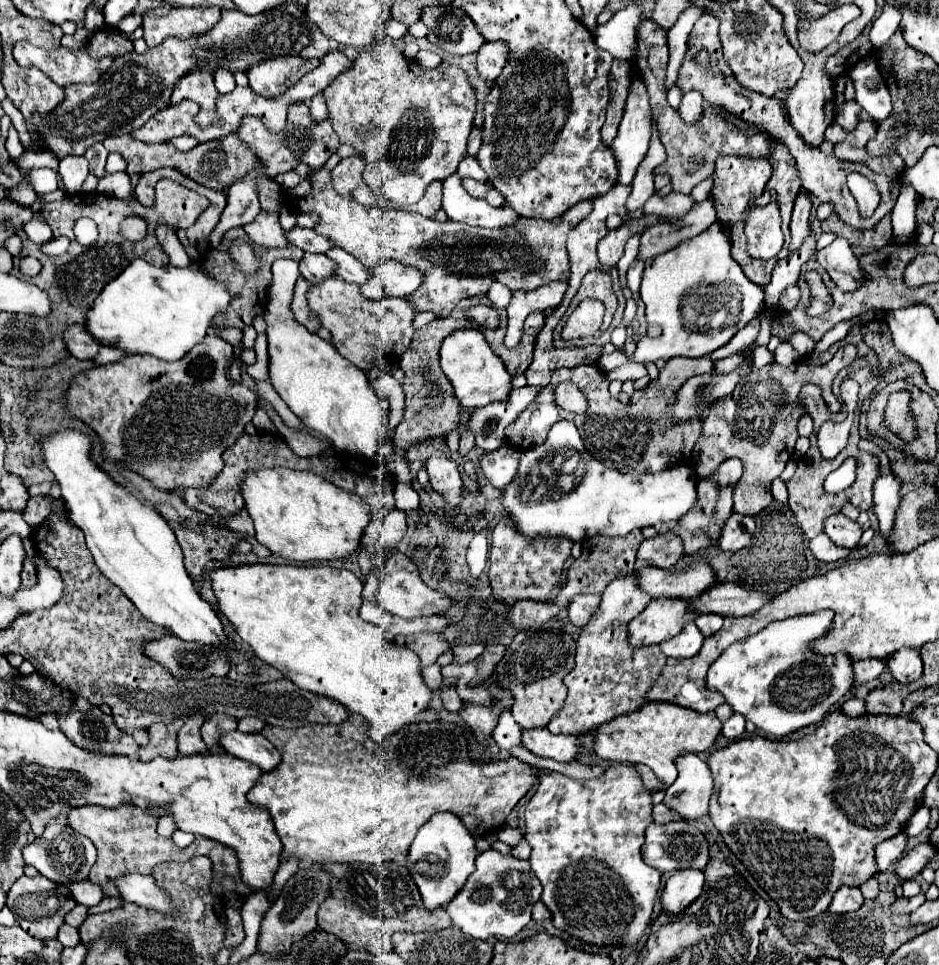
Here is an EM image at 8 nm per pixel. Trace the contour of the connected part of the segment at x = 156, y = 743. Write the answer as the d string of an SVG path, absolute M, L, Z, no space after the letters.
M172 721L172 723L158 723L148 729L148 743L138 749L140 761L150 761L154 757L166 757L174 759L178 755L178 741L176 735L184 721Z

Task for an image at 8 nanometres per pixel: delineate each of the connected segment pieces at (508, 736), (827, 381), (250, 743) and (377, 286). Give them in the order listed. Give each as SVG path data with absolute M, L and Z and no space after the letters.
M504 709L502 715L500 715L500 721L496 725L496 729L492 731L492 737L494 741L502 747L502 749L510 749L514 745L520 745L518 741L518 733L520 733L520 727L516 725L516 721L512 719L512 713L510 709Z
M844 345L838 353L820 367L796 361L790 367L772 363L762 369L752 367L750 377L734 389L734 393L722 401L716 401L708 417L702 423L702 433L692 449L692 469L698 479L710 477L718 465L730 457L738 457L744 463L744 473L734 485L734 511L740 515L760 515L772 505L772 481L782 473L786 461L794 453L794 443L798 439L796 421L802 415L802 405L798 405L798 391L806 383L814 383L822 388L822 397L829 409L838 411L841 402L832 392L832 379L844 367L856 359L856 347Z
M232 731L226 737L222 737L222 747L228 753L258 765L262 769L262 773L274 771L280 765L278 749L260 733Z
M382 261L370 271L370 281L362 285L366 299L382 297L406 297L422 285L422 273L416 267L402 265L398 261Z

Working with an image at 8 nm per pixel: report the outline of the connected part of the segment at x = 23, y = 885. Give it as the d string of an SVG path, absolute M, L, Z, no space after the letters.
M42 875L20 877L10 887L6 905L16 915L16 921L20 923L20 927L36 939L54 939L58 935L58 929L64 925L64 915L76 907L66 885L58 885Z

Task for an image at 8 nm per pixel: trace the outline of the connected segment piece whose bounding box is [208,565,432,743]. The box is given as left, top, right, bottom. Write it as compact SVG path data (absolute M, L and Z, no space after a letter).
M238 565L208 571L218 611L226 615L236 633L248 643L258 659L276 667L286 679L304 691L340 701L348 711L360 713L370 723L370 737L378 743L400 731L408 721L416 721L428 707L432 691L424 685L418 657L408 649L398 649L394 641L372 623L360 619L362 581L348 569L336 567L296 567L296 565Z

